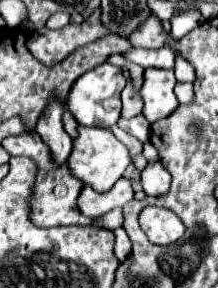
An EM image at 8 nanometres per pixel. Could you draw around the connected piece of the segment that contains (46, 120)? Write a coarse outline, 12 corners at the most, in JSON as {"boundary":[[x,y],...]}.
{"boundary":[[53,100],[35,130],[57,166],[71,154],[63,104]]}

